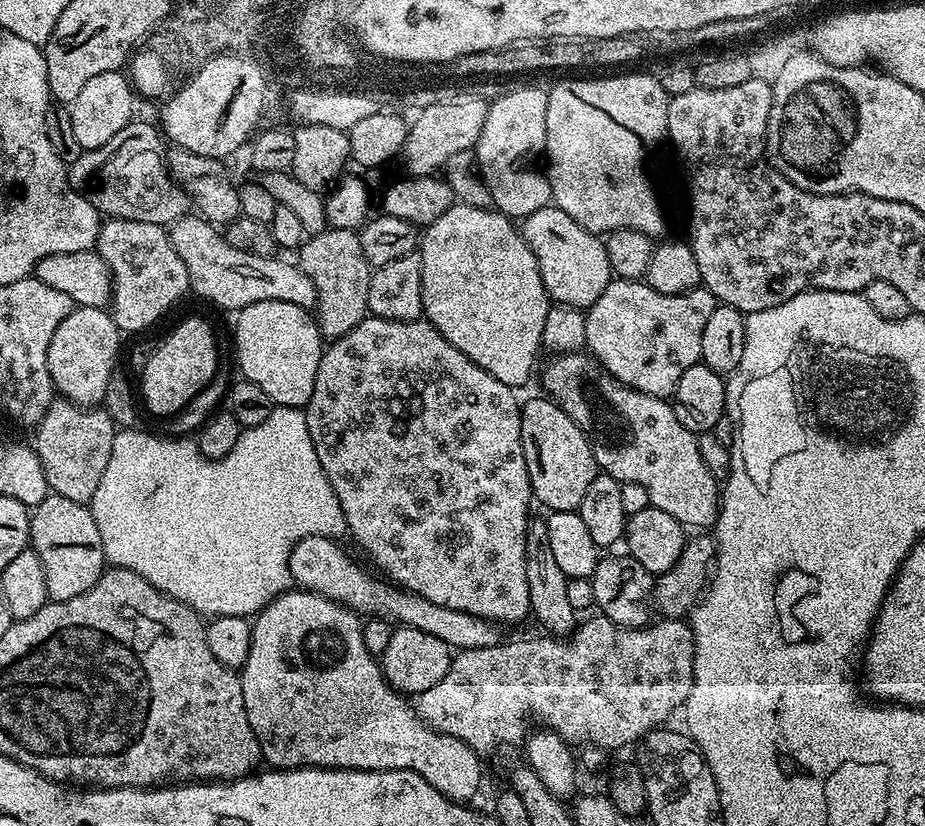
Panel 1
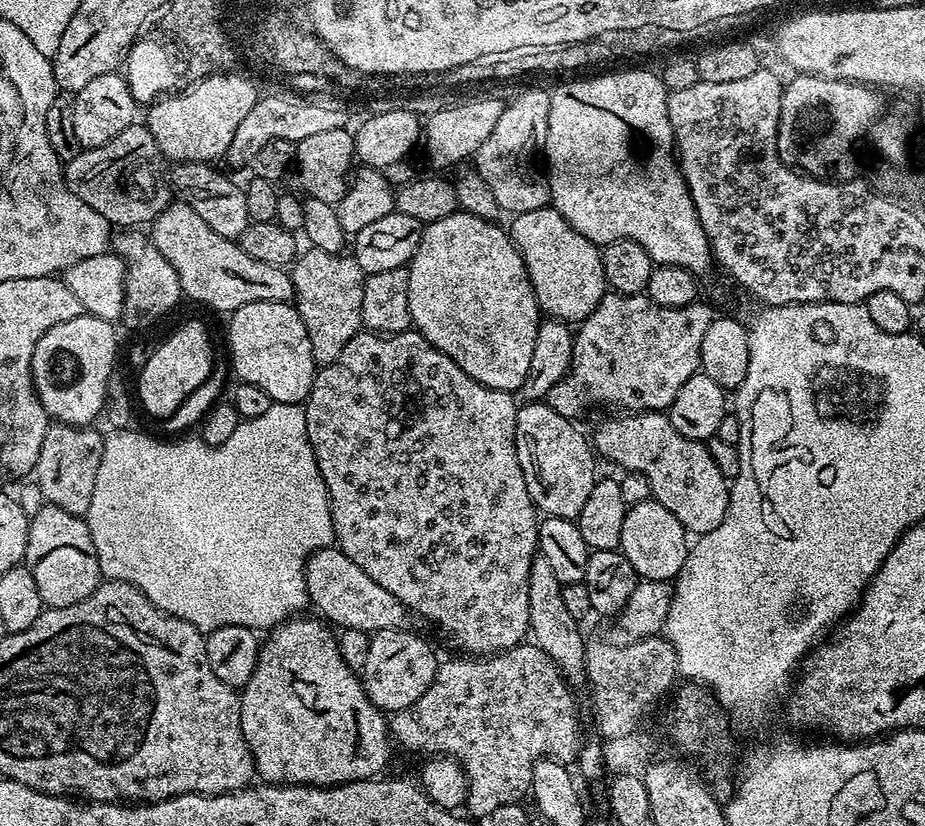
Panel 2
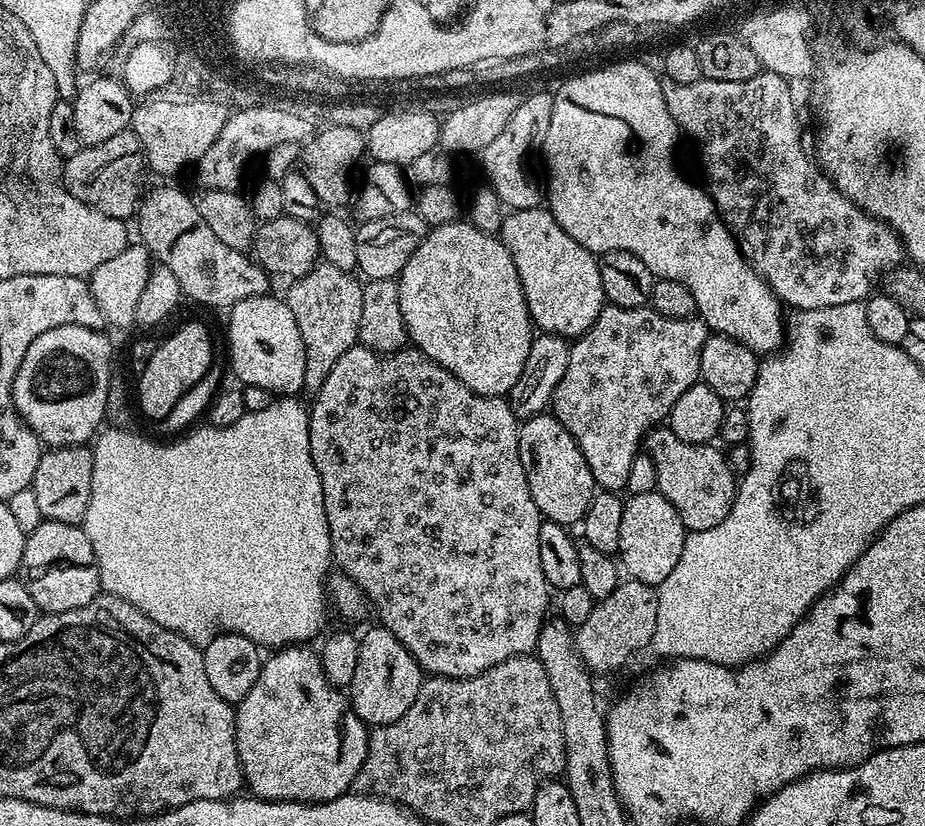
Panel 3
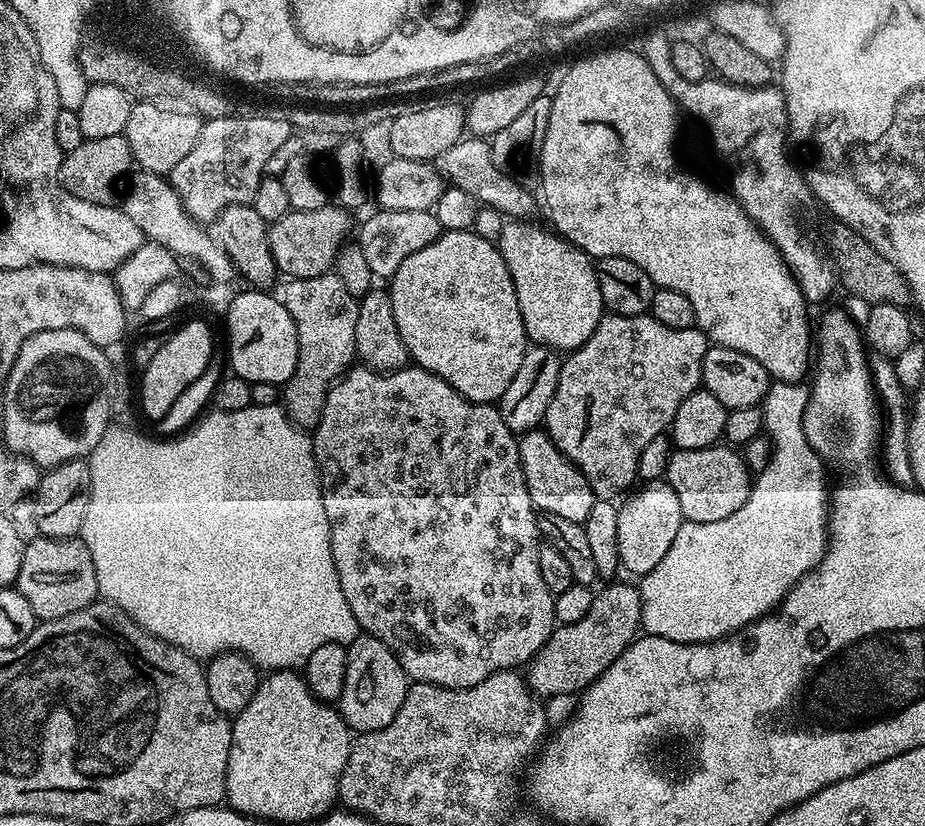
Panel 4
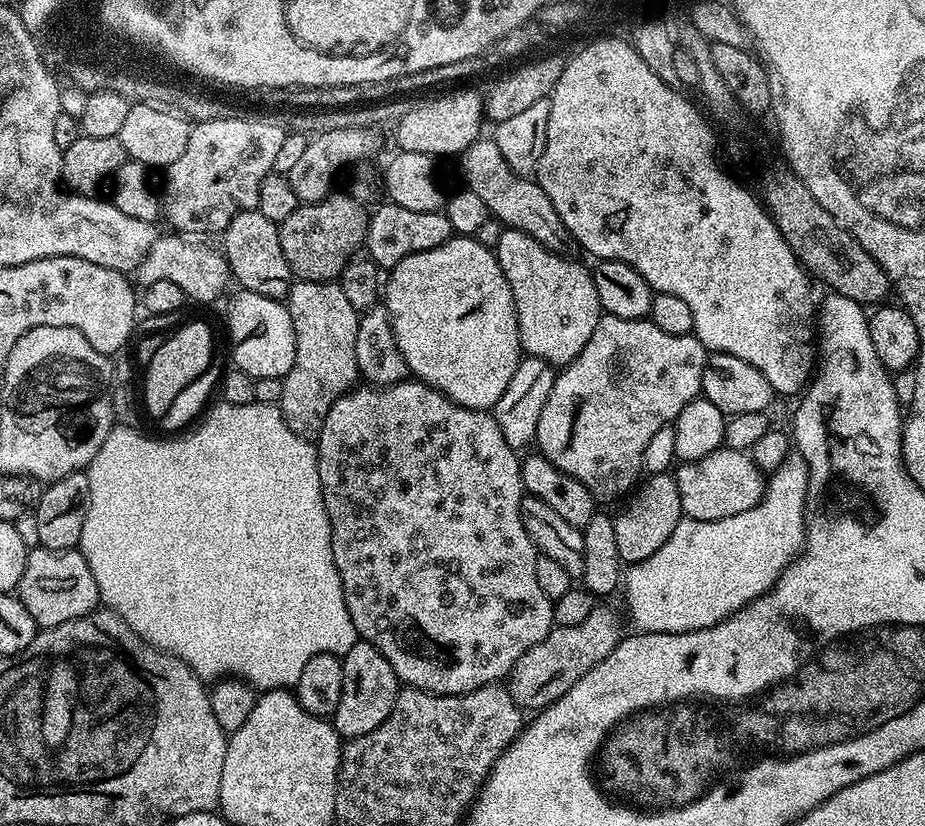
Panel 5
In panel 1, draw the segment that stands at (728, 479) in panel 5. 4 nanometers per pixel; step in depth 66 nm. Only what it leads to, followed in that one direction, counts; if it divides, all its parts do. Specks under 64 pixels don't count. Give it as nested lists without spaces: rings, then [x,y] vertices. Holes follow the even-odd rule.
[[[587,351],[565,352],[553,355],[551,359],[540,376],[544,383],[543,391],[562,410],[566,410],[566,414],[570,414],[570,418],[574,418],[574,422],[586,434],[594,450],[597,469],[610,474],[621,484],[638,482],[638,486],[642,486],[646,494],[650,494],[651,507],[664,510],[689,529],[692,527],[696,528],[692,530],[704,530],[707,529],[704,528],[707,524],[708,527],[715,525],[720,511],[721,485],[702,460],[697,433],[686,430],[686,426],[678,422],[678,414],[674,414],[671,403],[658,396],[642,394],[637,388],[618,382]]]

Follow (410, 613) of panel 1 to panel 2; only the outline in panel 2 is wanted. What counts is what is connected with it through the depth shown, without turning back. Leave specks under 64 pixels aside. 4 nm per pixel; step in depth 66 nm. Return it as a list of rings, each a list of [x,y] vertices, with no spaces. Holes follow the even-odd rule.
[[[335,546],[312,553],[305,564],[304,577],[311,605],[316,606],[317,613],[325,621],[339,629],[356,629],[371,634],[405,625],[407,609]]]

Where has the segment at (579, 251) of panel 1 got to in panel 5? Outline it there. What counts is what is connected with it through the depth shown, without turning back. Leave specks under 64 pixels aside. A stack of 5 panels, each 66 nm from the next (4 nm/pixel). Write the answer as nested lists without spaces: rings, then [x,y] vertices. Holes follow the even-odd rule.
[[[505,227],[494,251],[514,298],[521,349],[549,366],[568,365],[590,342],[602,315],[591,271],[563,260],[520,229]]]

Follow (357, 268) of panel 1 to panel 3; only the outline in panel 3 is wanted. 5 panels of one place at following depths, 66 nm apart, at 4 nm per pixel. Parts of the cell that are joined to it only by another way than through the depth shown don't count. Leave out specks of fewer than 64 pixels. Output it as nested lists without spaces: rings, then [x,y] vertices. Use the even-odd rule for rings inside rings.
[[[326,262],[317,263],[305,276],[297,276],[289,284],[292,285],[288,288],[286,303],[290,306],[290,314],[294,314],[294,322],[298,322],[302,346],[306,346],[304,388],[315,390],[326,382],[326,374],[334,370],[334,362],[338,362],[346,350],[357,347],[362,318],[362,284],[353,273],[338,270],[338,266]]]

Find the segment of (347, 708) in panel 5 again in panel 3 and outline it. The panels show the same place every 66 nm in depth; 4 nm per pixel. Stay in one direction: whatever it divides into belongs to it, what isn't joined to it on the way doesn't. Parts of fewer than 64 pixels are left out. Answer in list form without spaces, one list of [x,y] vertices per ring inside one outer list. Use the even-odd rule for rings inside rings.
[[[383,626],[368,628],[359,637],[357,665],[350,685],[350,703],[356,711],[359,720],[369,726],[392,724],[414,703],[418,698],[420,686],[426,676],[420,664],[412,657],[410,650],[390,634],[390,630]]]

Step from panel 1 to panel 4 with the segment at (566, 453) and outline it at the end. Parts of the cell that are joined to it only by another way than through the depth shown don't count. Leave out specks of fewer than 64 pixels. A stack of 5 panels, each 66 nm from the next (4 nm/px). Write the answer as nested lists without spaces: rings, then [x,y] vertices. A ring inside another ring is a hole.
[[[533,430],[521,435],[518,443],[520,445],[520,463],[524,465],[524,477],[526,478],[526,486],[528,487],[528,493],[532,499],[533,506],[541,513],[549,516],[567,518],[570,522],[583,524],[597,499],[594,490],[590,486],[590,482],[583,476],[580,469],[575,468],[572,463],[563,456],[558,450],[556,443],[548,436],[547,431]]]

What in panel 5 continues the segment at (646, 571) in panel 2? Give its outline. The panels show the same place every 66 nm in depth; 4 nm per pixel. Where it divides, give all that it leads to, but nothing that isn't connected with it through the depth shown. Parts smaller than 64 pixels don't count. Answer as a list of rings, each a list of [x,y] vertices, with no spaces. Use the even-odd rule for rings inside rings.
[[[653,473],[647,478],[641,483],[642,488],[635,489],[626,506],[613,519],[619,556],[621,561],[628,564],[645,560],[655,550],[660,549],[683,517],[681,494],[675,477],[669,473]]]

